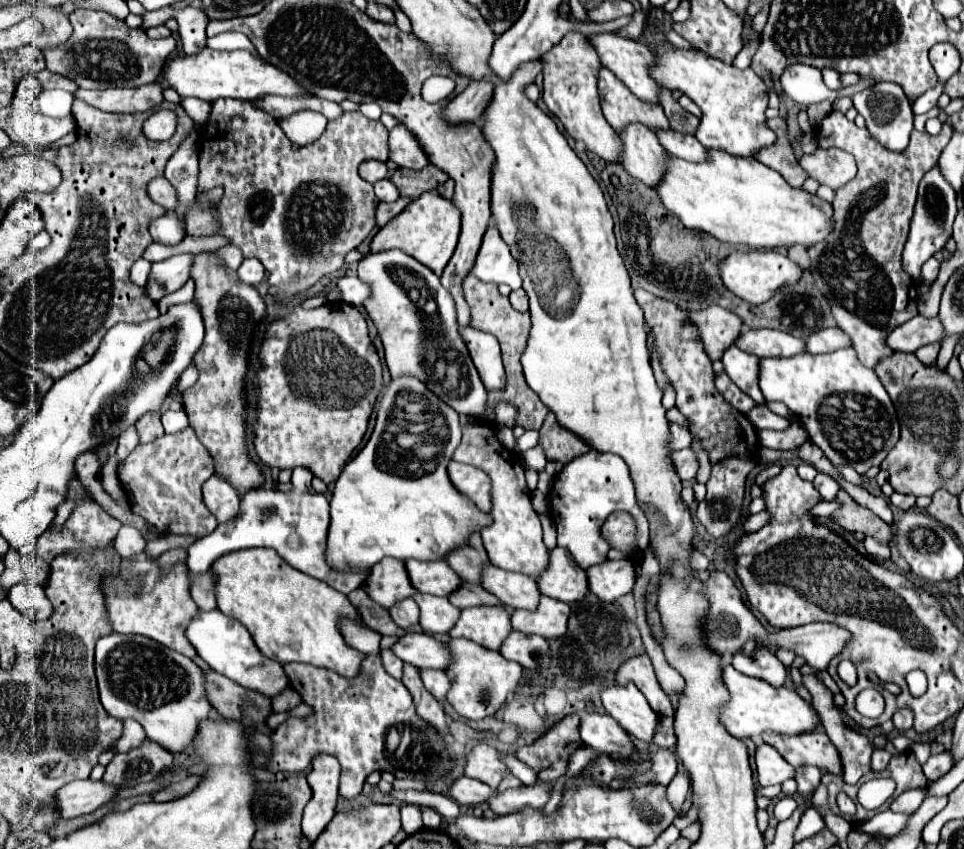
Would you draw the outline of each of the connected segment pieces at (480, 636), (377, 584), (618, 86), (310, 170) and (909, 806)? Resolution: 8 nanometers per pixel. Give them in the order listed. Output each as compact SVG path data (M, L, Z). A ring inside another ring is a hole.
M473 606L461 610L461 618L449 632L451 638L467 638L489 650L499 650L511 632L509 612L503 606Z
M385 558L371 568L363 590L383 608L391 608L395 602L401 602L403 598L409 598L413 592L417 592L411 586L405 562L393 558Z
M601 68L599 72L599 94L603 114L615 132L623 132L629 124L635 122L651 130L669 130L669 120L665 118L663 108L639 100L607 68Z
M217 100L213 102L213 110L211 110L211 118L205 126L205 136L201 136L201 156L199 156L199 192L203 190L209 190L211 186L225 186L225 190L229 192L229 200L221 200L221 204L217 206L219 210L219 220L221 220L221 234L223 236L229 236L231 242L235 246L241 248L243 256L245 258L259 258L265 266L265 270L269 272L269 284L273 286L279 286L279 294L275 296L275 302L291 302L297 294L303 294L307 288L311 288L313 284L317 284L325 274L331 274L331 272L337 272L341 266L343 266L343 258L349 250L357 248L367 236L369 232L375 228L375 212L373 212L373 184L365 182L359 174L357 174L357 168L361 162L365 160L371 160L371 158L377 158L377 160L387 160L389 156L389 150L387 150L387 128L383 126L381 120L369 120L365 118L361 112L345 112L341 118L333 120L327 124L325 132L321 134L319 140L315 140L313 144L307 144L299 150L293 150L291 148L291 142L289 138L283 134L283 130L279 128L279 122L267 114L267 112L261 112L259 108L253 106L253 102L249 100Z
M925 788L909 790L909 792L903 792L899 798L893 800L891 810L893 812L903 812L903 814L913 814L921 806L923 800L925 800Z

